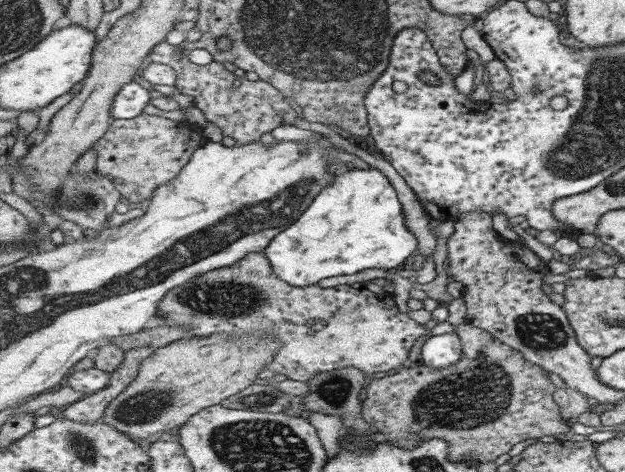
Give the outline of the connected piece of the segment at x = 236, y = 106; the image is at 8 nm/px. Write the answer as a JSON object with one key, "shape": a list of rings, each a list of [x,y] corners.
{"shape":[[[165,40],[150,52],[151,63],[160,63],[173,68],[178,74],[175,88],[183,94],[193,96],[195,106],[205,115],[206,120],[219,126],[224,136],[230,136],[239,145],[254,143],[267,132],[283,126],[294,125],[297,120],[297,110],[283,100],[284,94],[270,82],[246,80],[235,87],[233,67],[214,61],[206,66],[193,64],[187,58],[188,50],[181,50],[179,45],[168,44]]]}

